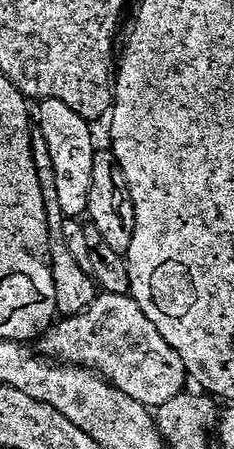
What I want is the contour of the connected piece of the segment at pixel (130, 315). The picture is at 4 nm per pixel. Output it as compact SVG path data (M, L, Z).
M99 291L92 306L80 310L80 314L55 319L38 342L36 348L41 355L55 362L91 368L151 410L187 387L186 363L164 342L164 334L152 326L133 295L124 292Z

